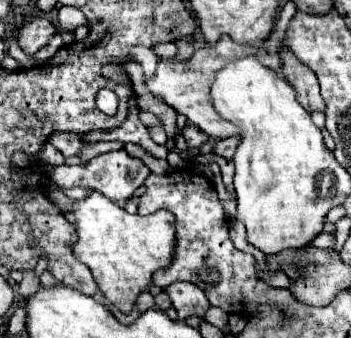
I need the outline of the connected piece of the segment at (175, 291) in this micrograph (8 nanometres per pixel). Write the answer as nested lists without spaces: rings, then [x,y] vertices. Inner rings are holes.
[[[176,281],[164,289],[178,311],[178,319],[186,319],[190,315],[204,317],[206,309],[210,307],[204,291],[188,281]]]

